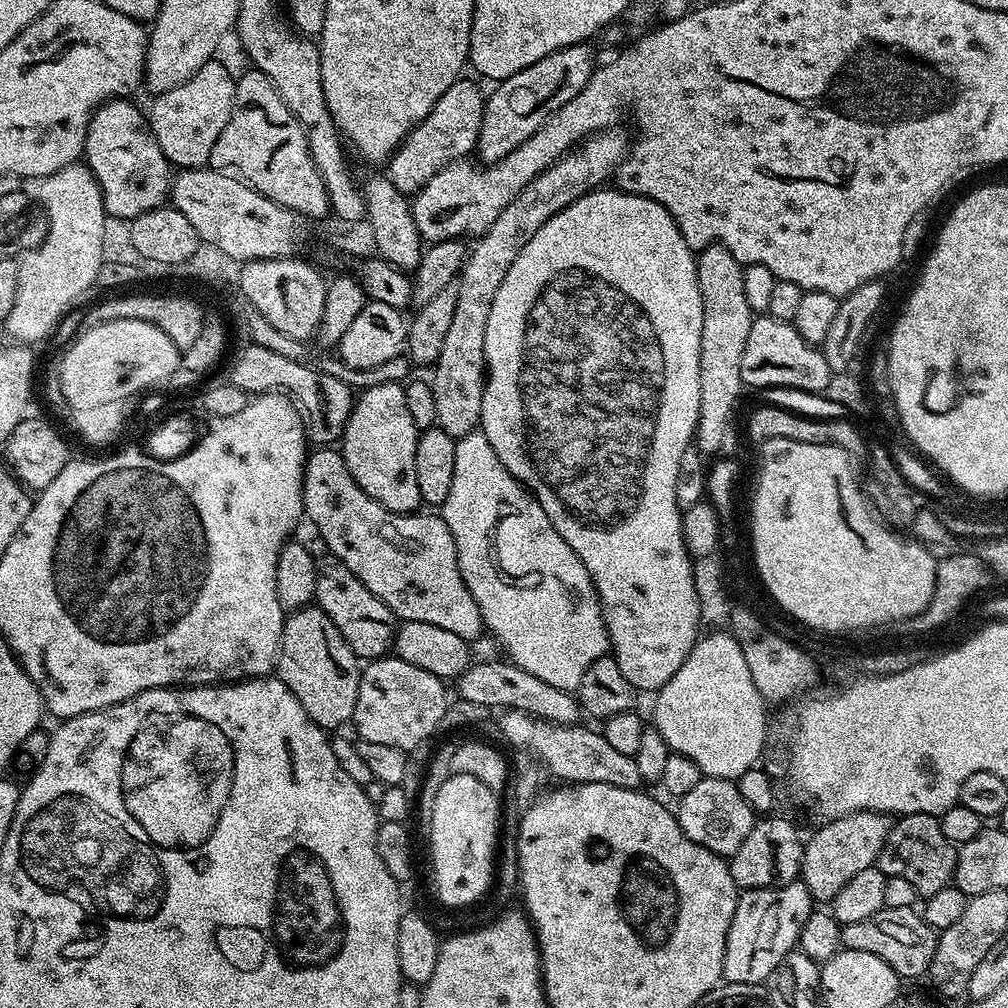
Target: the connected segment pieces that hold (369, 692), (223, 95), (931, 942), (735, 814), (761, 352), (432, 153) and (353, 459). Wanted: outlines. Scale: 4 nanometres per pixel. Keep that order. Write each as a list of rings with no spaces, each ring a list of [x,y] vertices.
[[[395,658],[365,663],[358,682],[358,706],[354,706],[351,718],[351,723],[356,724],[355,735],[366,742],[405,750],[427,741],[435,734],[436,727],[445,723],[444,712],[450,696],[444,693],[444,684],[441,677]]]
[[[216,58],[206,61],[189,80],[159,93],[153,99],[156,101],[152,109],[147,109],[146,119],[152,129],[152,137],[158,142],[169,165],[177,169],[205,167],[210,150],[214,150],[214,142],[218,142],[218,134],[226,130],[236,81],[233,73],[228,73],[227,66],[218,61]]]
[[[915,907],[894,910],[883,908],[862,922],[850,922],[840,930],[840,943],[850,950],[862,950],[865,954],[874,954],[893,968],[901,978],[921,976],[927,973],[934,958],[938,939],[937,929],[930,927],[923,915]]]
[[[704,776],[689,793],[679,797],[677,804],[680,805],[674,808],[674,815],[686,838],[725,858],[732,857],[738,846],[742,846],[758,819],[746,798],[742,798],[736,783],[717,776]]]
[[[767,314],[755,317],[746,338],[746,350],[742,350],[742,378],[752,388],[801,388],[804,392],[823,393],[833,373],[826,366],[823,351],[817,345],[808,344],[798,334],[795,323],[779,320]]]
[[[461,78],[453,82],[450,90],[434,102],[434,110],[418,127],[408,133],[408,137],[396,147],[386,161],[388,181],[401,194],[411,197],[422,190],[438,170],[450,166],[456,160],[463,160],[475,149],[480,133],[480,123],[484,117],[486,96],[472,80]]]
[[[383,384],[363,389],[355,401],[344,427],[342,455],[354,482],[374,502],[391,512],[412,514],[421,507],[418,473],[414,471],[414,454],[418,427],[408,409],[405,389],[399,384]]]

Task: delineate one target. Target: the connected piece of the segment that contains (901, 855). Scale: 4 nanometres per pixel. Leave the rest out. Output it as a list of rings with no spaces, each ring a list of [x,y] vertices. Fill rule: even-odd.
[[[930,814],[900,816],[893,823],[890,834],[882,846],[878,867],[885,876],[901,876],[906,878],[906,882],[910,882],[910,886],[914,886],[917,897],[927,898],[938,894],[938,890],[949,887],[953,883],[952,875],[956,869],[956,850],[957,845],[949,842],[946,834],[942,834],[942,826],[937,817]]]

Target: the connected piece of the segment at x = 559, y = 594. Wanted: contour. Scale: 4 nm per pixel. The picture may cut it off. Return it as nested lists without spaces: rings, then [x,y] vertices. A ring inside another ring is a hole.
[[[483,430],[471,432],[457,439],[456,449],[454,450],[454,483],[450,486],[450,494],[442,506],[442,519],[446,522],[446,526],[454,538],[460,573],[466,582],[466,586],[474,594],[474,600],[478,602],[485,629],[489,633],[492,631],[500,639],[501,646],[508,651],[507,659],[516,667],[534,674],[534,678],[542,678],[542,682],[546,682],[550,686],[558,686],[562,690],[575,693],[582,682],[582,674],[586,674],[586,669],[590,667],[590,662],[607,656],[610,652],[608,631],[604,625],[604,615],[600,609],[600,596],[596,593],[596,587],[582,562],[582,558],[578,558],[578,554],[574,554],[574,550],[570,550],[567,542],[560,537],[558,530],[554,530],[546,510],[542,510],[542,506],[536,501],[536,497],[520,481],[513,478],[510,470],[506,470],[506,466],[498,458],[498,454],[494,454],[494,446],[490,446]]]

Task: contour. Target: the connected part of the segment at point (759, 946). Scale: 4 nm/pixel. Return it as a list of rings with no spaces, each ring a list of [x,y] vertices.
[[[799,879],[770,888],[749,888],[741,891],[736,898],[734,918],[730,922],[730,930],[726,938],[723,979],[730,984],[763,985],[771,977],[778,962],[782,962],[782,958],[786,958],[786,954],[797,947],[802,926],[806,918],[810,918],[812,911],[814,911],[812,892]]]

